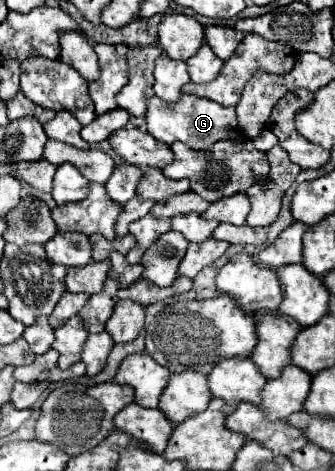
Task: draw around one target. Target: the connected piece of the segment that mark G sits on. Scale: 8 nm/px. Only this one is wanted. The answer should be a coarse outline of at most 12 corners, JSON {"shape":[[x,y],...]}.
{"shape":[[187,94],[153,96],[147,130],[167,146],[239,136],[235,108]]}

